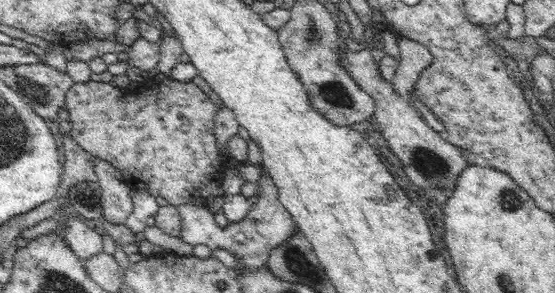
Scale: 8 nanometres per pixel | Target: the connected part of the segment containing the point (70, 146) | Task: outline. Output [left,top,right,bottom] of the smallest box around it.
[58,132,98,195]

